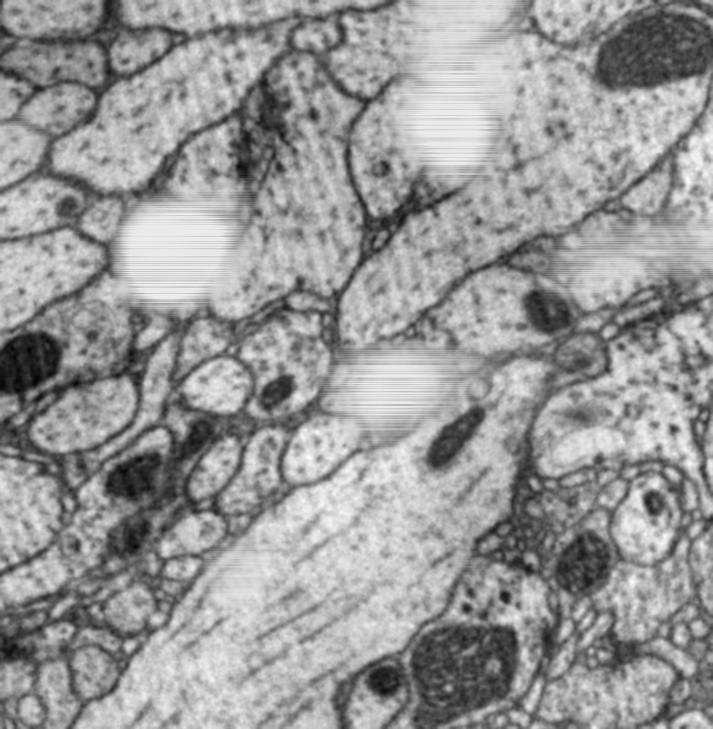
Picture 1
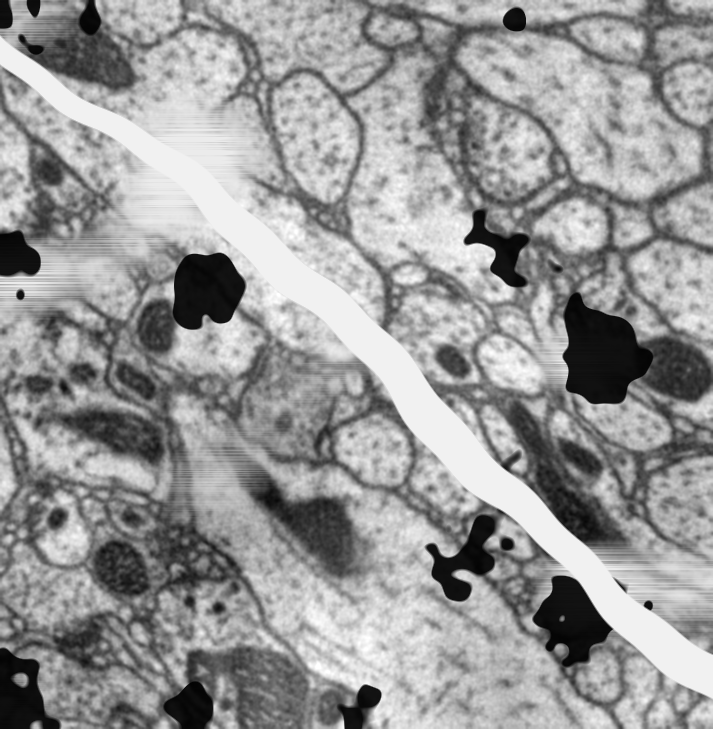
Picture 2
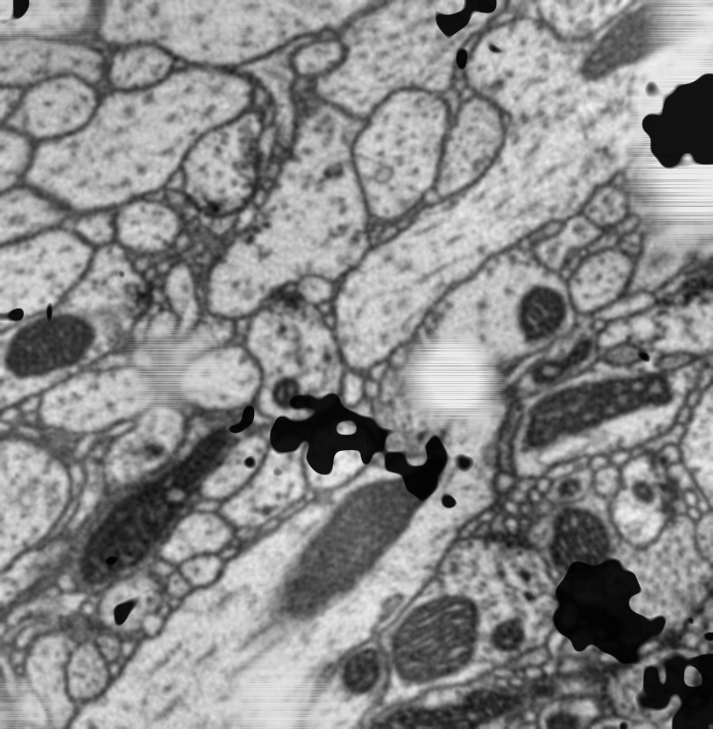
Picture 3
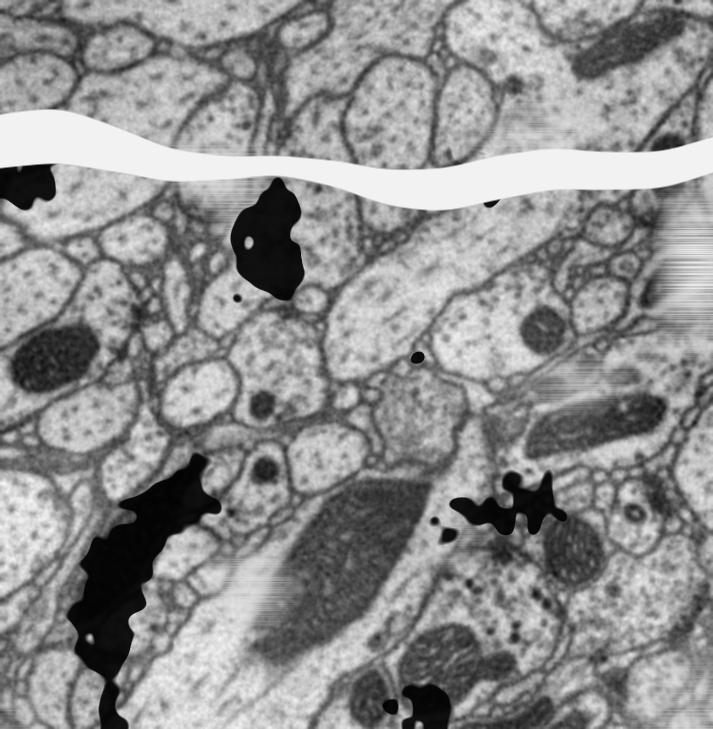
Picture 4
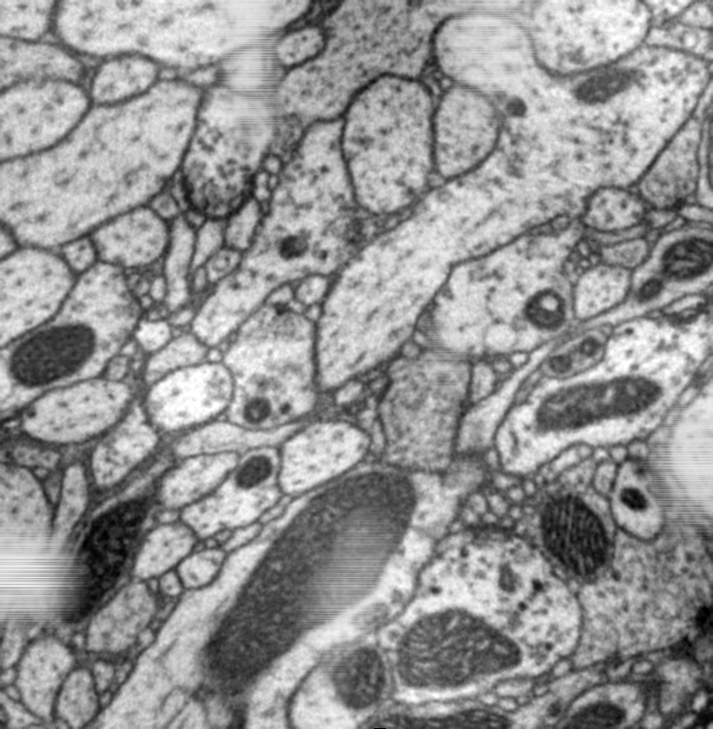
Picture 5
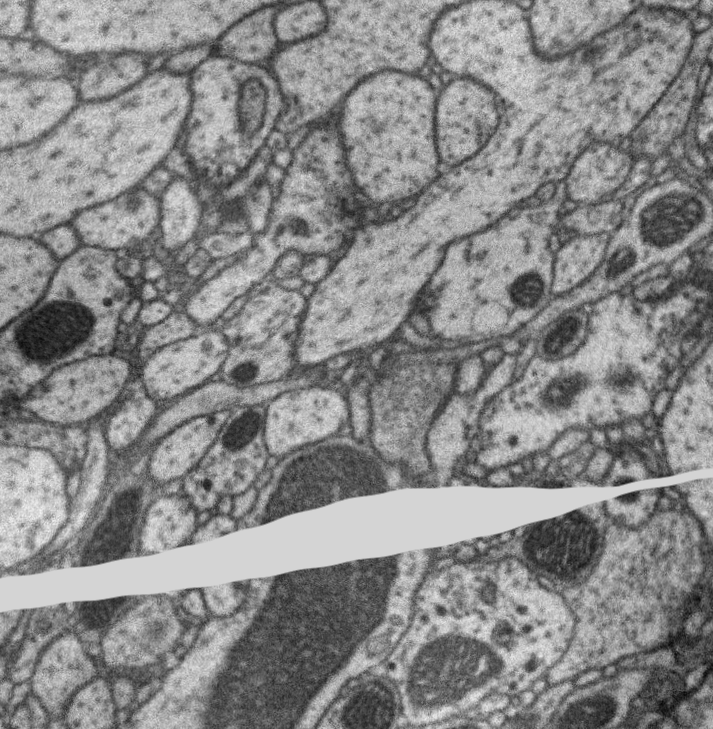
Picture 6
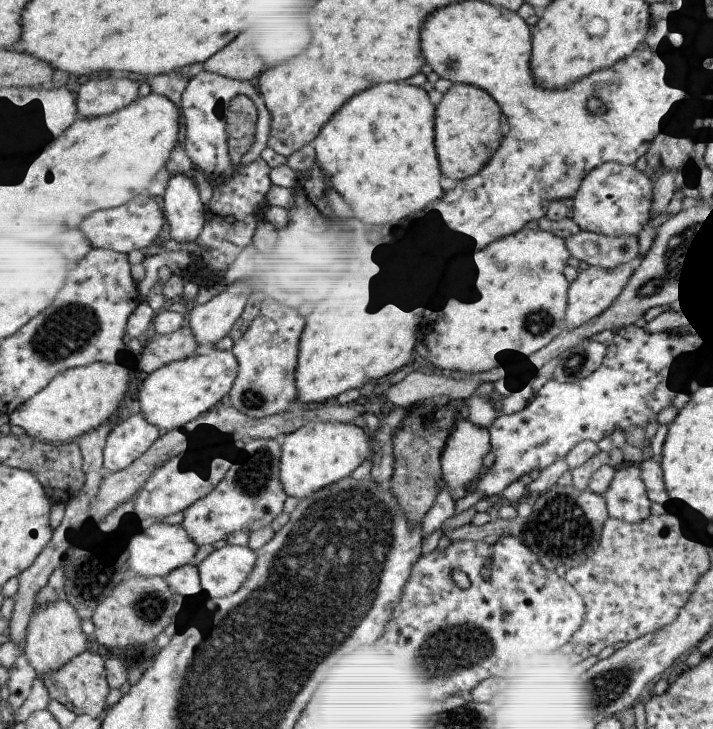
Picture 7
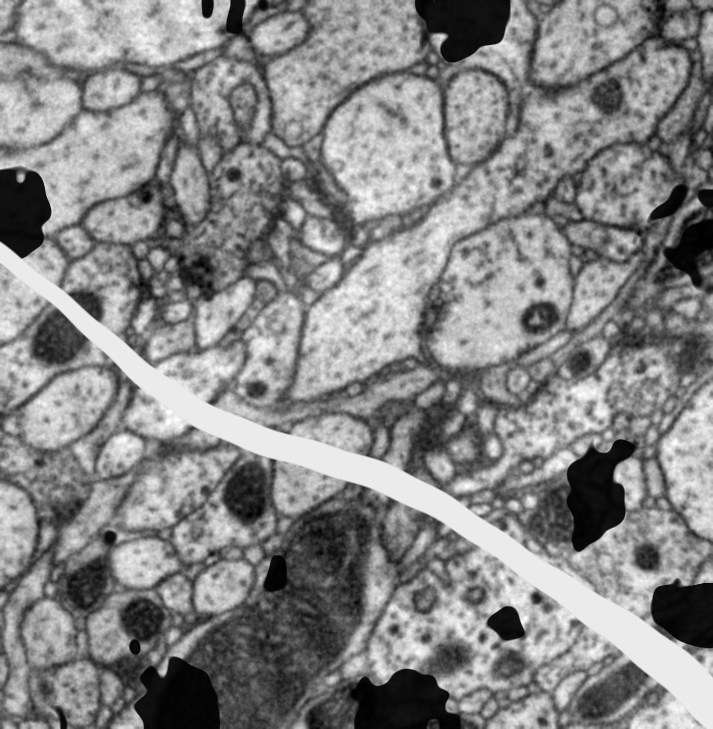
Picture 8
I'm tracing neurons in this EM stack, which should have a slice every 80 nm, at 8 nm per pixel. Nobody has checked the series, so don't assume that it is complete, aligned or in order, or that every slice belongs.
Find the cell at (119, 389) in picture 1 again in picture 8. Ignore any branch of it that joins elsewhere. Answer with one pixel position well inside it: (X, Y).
(70, 406)

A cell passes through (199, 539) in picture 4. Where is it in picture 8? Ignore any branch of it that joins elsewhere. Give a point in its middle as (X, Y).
(140, 565)

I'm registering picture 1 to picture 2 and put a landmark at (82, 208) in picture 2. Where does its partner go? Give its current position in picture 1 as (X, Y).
(635, 209)

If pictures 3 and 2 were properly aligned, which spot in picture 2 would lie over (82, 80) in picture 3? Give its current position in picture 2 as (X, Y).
(680, 63)

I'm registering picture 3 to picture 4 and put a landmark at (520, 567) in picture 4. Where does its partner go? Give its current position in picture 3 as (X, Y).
(519, 550)

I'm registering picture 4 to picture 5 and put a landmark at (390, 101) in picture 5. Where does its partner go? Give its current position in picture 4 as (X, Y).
(392, 84)

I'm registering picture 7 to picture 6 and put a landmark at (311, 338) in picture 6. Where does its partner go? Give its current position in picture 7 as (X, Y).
(320, 363)

